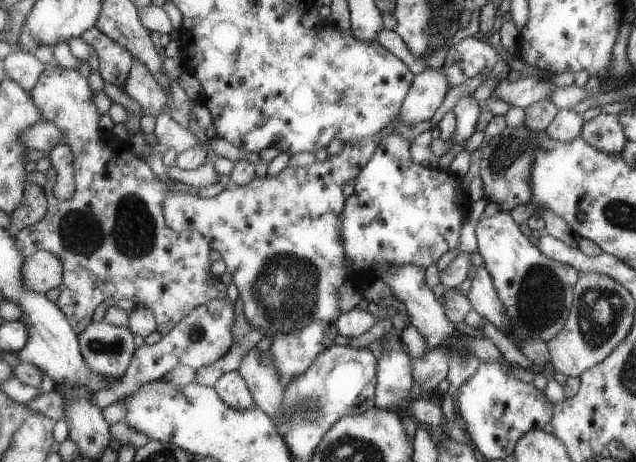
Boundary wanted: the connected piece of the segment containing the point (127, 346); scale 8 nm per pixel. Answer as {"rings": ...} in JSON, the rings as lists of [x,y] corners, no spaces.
{"rings":[[[102,319],[100,322],[91,321],[89,327],[85,327],[85,331],[81,333],[78,339],[88,367],[99,371],[99,375],[103,379],[113,383],[113,381],[121,380],[121,375],[125,372],[129,361],[131,361],[131,355],[135,352],[133,337],[128,328],[115,327]]]}

